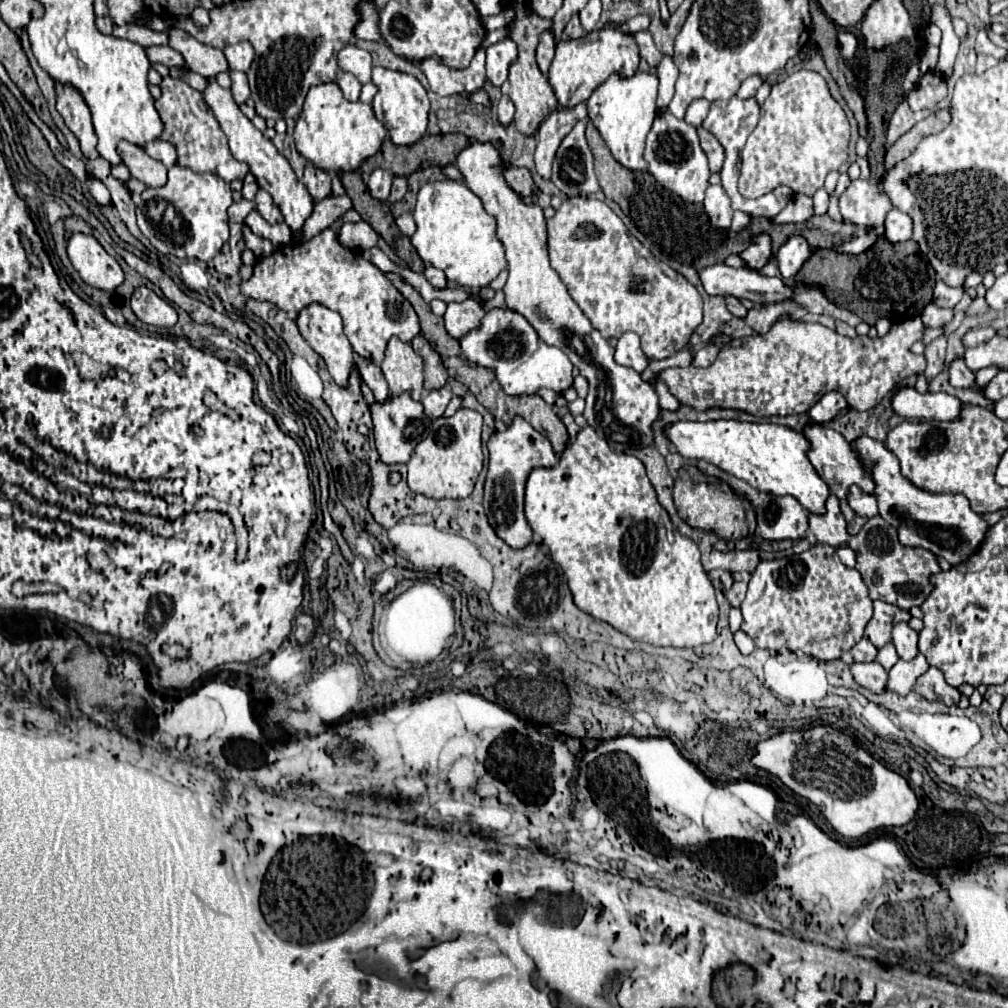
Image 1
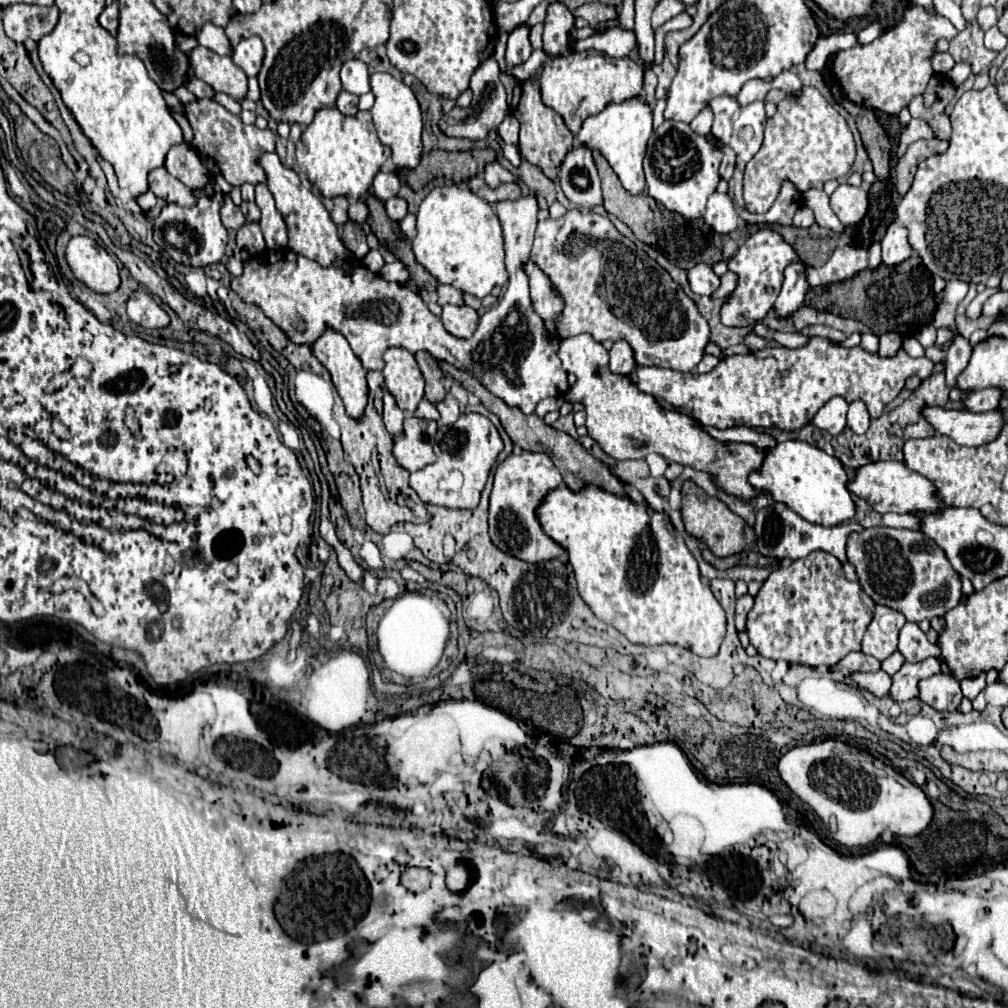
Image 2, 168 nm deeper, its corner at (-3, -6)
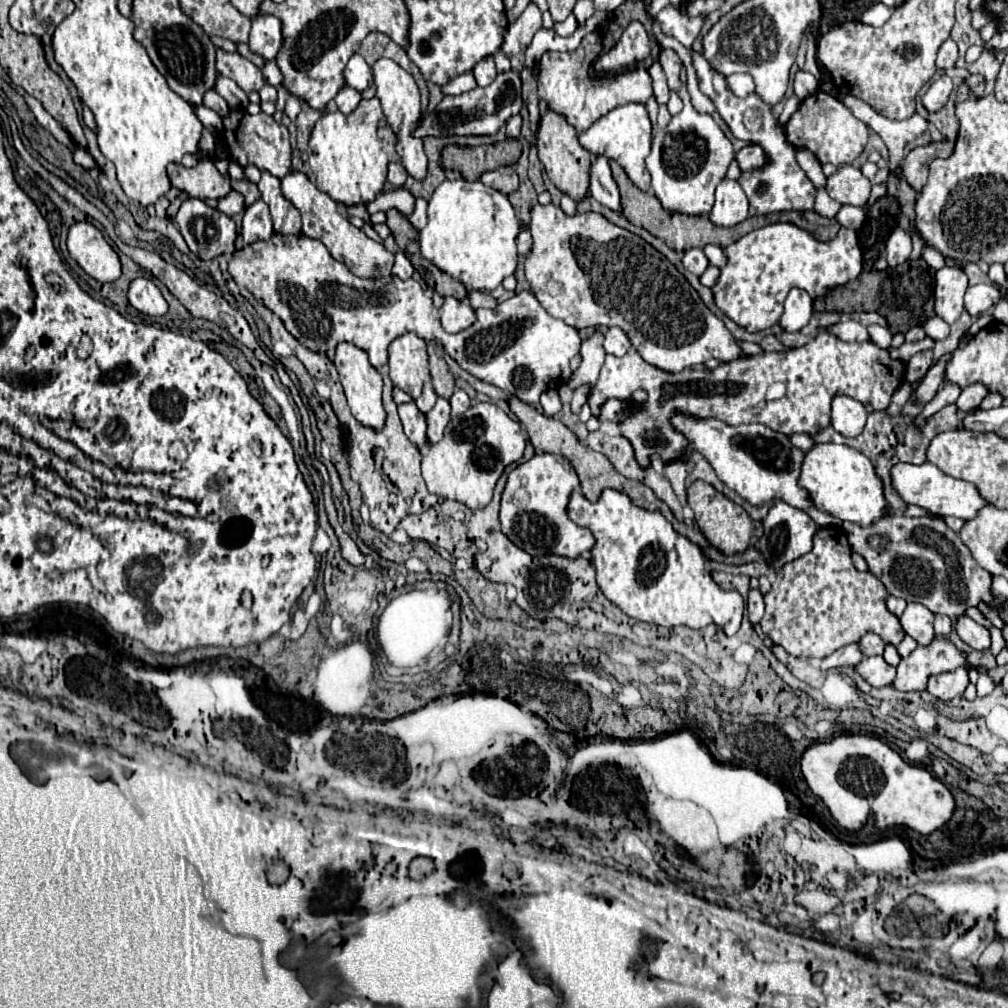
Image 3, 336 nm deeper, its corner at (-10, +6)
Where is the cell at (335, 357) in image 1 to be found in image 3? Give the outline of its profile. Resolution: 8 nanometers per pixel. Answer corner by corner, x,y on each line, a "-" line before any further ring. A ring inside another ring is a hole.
340,342
336,346
336,352
334,352
334,364
338,368
340,382
344,386
344,392
346,392
346,398
348,398
348,406
350,406
354,418
358,422
366,424
366,426
382,428
382,424
386,420
386,412
382,408
382,376
368,362
366,352
362,348
350,344
350,342

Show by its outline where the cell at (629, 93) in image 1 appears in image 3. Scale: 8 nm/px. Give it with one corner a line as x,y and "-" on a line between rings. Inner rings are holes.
624,104
618,106
614,110
610,110
608,114
600,116
588,130
580,132
578,136
580,144
592,152
592,154
602,154
606,158
616,160
628,174
628,178
640,188
640,190
650,190
650,174
648,168
644,164
646,156
650,154
650,140
652,140
652,124
648,118
648,110
644,104

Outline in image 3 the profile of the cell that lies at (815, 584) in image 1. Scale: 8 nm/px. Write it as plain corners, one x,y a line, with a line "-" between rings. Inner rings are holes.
828,526
820,528
814,536
814,548
800,556
798,560
792,560
784,564
776,572
776,580
772,584
772,590
764,594
766,602
766,614
760,622
764,634
768,634
776,644
780,644
788,654
798,658
826,658
834,654
838,648
858,642
866,632
876,632
886,640
888,644
898,644
904,638
902,626
894,614
886,608
886,588
884,584
872,574
872,572
858,572
850,560
850,544
846,540
846,534
840,526

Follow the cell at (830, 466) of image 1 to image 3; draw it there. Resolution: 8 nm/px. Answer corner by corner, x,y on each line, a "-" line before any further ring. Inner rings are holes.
898,462
892,466
890,476
892,476
894,490
900,494
900,498
906,504
922,506
922,508
930,510
932,514
956,516
956,518
968,520
970,516
974,516
974,512
978,512
978,508
986,506
986,500
982,500
982,496
978,494
978,490
970,482
956,480
956,478
944,474
938,466
934,466
930,462
924,462
924,464

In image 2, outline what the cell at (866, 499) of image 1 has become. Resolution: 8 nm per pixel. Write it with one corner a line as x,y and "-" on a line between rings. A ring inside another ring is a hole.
885,514
883,516
883,524
891,526
891,528
909,528
909,530
919,530
919,518
911,516
911,514

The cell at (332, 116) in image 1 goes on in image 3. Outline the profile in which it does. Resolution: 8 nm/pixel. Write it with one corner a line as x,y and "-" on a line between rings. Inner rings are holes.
378,98
362,100
350,114
326,110
316,122
308,142
310,168
316,174
316,184
332,200
342,204
366,204
382,192
386,182
388,162
400,160
396,154
396,136
382,114

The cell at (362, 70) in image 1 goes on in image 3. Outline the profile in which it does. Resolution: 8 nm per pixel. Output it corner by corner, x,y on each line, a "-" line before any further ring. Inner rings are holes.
354,54
348,60
346,70
344,70
344,78
346,78
346,84
356,88
358,92
362,92
362,90
366,90
368,86
374,84
372,68
366,64
366,60
360,54

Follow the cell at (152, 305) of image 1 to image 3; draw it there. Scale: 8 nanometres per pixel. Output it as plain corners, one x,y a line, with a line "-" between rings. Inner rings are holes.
136,278
130,282
128,300
138,312
148,316
164,316
168,312
168,302
160,294
158,286
148,278

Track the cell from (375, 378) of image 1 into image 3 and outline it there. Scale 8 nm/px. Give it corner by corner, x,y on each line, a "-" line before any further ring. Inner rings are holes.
414,402
400,404
398,406
398,414
400,414
400,420
402,420
406,436
416,446
426,444
426,420
424,420
424,414
416,408
416,404

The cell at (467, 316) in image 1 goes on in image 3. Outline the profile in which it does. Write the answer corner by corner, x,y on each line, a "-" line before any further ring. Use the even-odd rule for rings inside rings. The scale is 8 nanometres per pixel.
448,296
444,298
444,306
440,308
440,320
446,332
460,332
474,324
476,312
466,298
458,300
454,296

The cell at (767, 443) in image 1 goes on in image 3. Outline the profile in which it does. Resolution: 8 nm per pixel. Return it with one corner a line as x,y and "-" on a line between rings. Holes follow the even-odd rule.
814,444
804,454
798,484
808,490
808,496
818,510
860,526
870,526
874,520
882,518
888,508
874,466
866,456
846,444

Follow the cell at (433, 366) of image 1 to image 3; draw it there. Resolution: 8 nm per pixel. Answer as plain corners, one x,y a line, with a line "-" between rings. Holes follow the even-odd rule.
430,344
428,356
430,356
430,372
432,372
432,384
434,384
436,394
440,398
450,398
454,392
454,376
448,370
448,364
444,362
438,346

